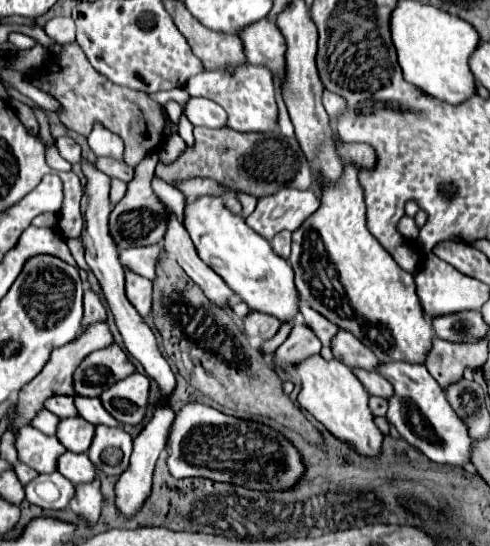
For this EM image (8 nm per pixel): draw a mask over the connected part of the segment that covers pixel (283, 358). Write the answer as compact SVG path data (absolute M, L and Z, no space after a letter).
M298 316L296 320L298 322L294 322L290 336L274 354L274 360L272 360L274 370L292 372L292 368L298 362L304 362L306 358L320 352L320 340L314 336L314 332L308 326L304 326L302 316Z

